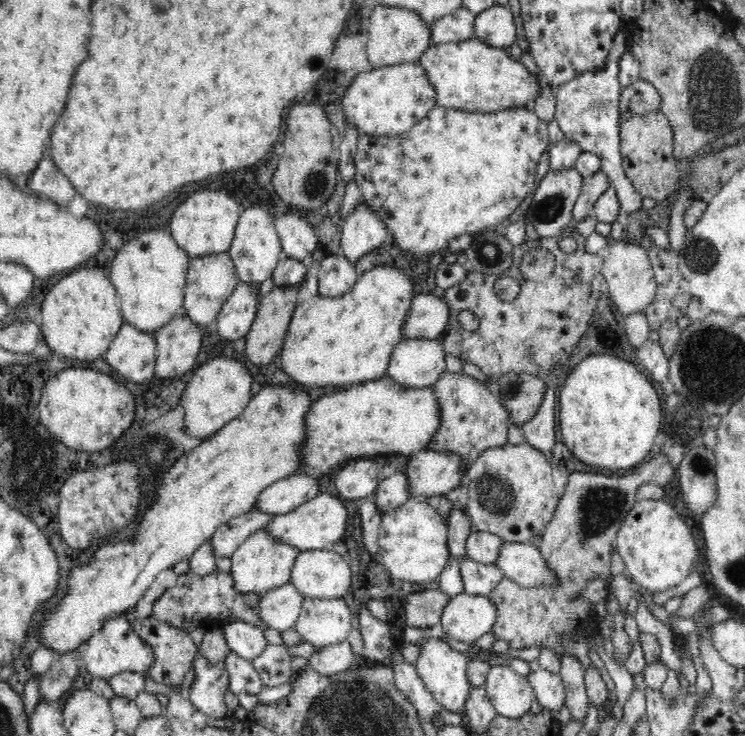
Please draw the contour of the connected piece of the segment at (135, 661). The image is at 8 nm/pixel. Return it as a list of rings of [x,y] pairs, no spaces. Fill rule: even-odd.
[[[111,618],[94,634],[90,640],[82,644],[82,660],[86,664],[86,670],[92,677],[109,680],[112,676],[122,672],[134,672],[148,678],[149,666],[153,663],[153,650],[143,642],[133,626],[126,618]]]

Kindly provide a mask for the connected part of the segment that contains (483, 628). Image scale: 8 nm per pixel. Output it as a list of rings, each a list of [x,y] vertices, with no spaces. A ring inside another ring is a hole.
[[[460,593],[449,598],[441,614],[443,631],[453,639],[474,645],[495,623],[495,606],[488,596]]]

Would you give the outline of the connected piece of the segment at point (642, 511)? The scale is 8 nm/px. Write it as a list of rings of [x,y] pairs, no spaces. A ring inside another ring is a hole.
[[[662,498],[636,501],[619,528],[614,545],[624,561],[625,571],[649,594],[678,586],[690,571],[694,570],[693,564],[697,562],[698,546],[696,546],[692,531],[686,525],[684,517],[680,516],[672,505],[663,501]]]

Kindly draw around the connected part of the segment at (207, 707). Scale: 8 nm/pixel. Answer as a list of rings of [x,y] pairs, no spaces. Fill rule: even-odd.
[[[198,651],[192,666],[195,673],[194,683],[185,693],[198,711],[214,719],[222,719],[228,715],[225,712],[224,696],[230,690],[230,675],[223,662],[224,660],[212,664]]]

